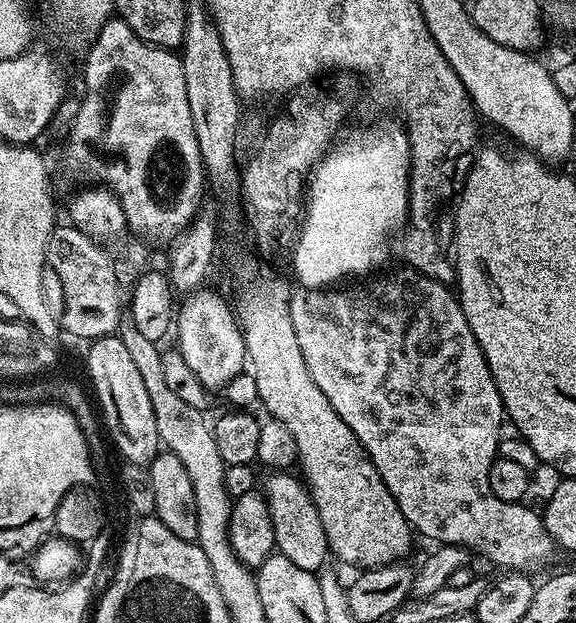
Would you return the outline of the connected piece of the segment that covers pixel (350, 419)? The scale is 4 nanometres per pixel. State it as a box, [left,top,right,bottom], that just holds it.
[290,269,556,573]

